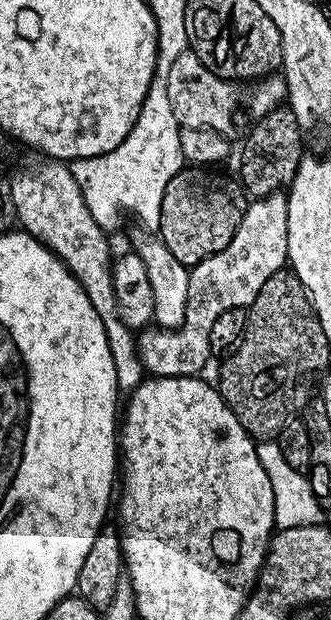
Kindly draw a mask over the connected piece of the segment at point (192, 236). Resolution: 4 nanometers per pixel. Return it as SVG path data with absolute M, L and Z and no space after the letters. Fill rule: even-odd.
M185 167L181 169L162 195L162 211L158 235L166 243L170 255L178 263L195 267L202 259L222 251L234 239L238 223L242 223L244 210L250 201L239 180L223 177L220 171L209 171L204 167Z

